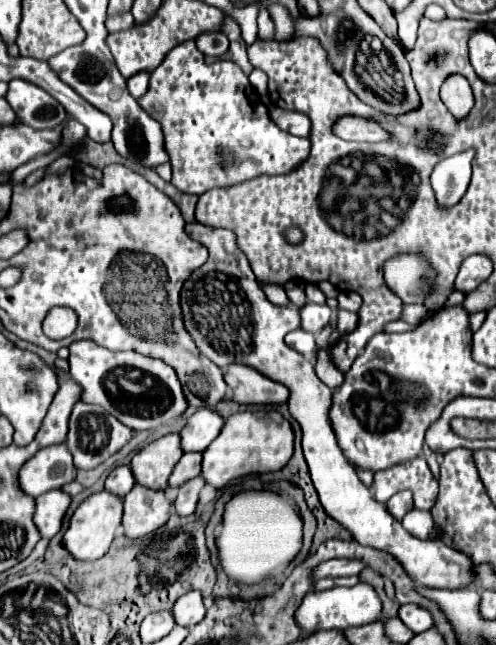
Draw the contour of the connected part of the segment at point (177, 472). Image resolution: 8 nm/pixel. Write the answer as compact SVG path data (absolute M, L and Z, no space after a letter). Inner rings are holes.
M186 452L186 454L180 458L180 462L176 464L176 468L174 468L168 484L170 484L172 488L178 488L178 486L182 486L184 482L200 476L200 472L202 472L200 468L202 468L202 454L200 454L200 452Z

